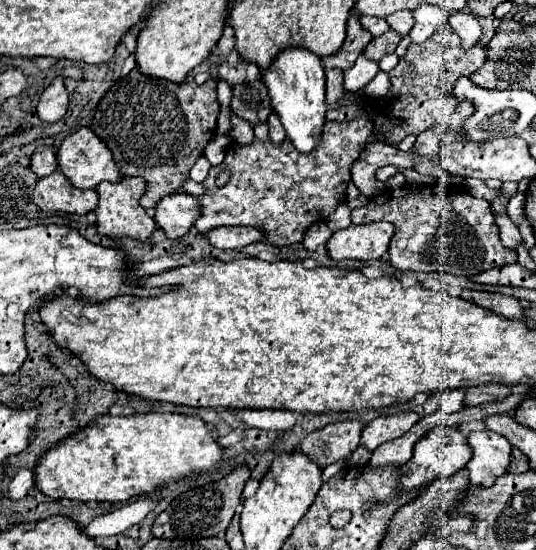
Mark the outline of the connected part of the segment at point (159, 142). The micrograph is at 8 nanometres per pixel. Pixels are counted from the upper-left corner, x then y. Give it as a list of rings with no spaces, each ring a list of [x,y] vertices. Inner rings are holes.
[[[135,68],[101,98],[91,128],[113,152],[123,176],[141,176],[147,182],[139,204],[153,208],[157,200],[175,194],[189,178],[189,168],[203,156],[205,144],[215,136],[217,116],[217,82],[213,78],[197,86],[189,74],[181,84],[173,84],[145,76]]]

